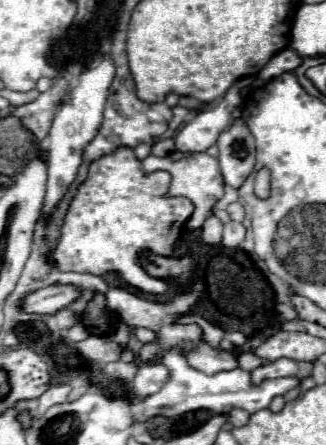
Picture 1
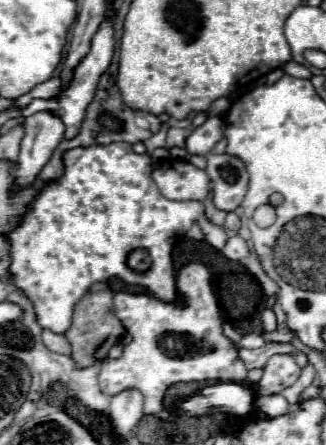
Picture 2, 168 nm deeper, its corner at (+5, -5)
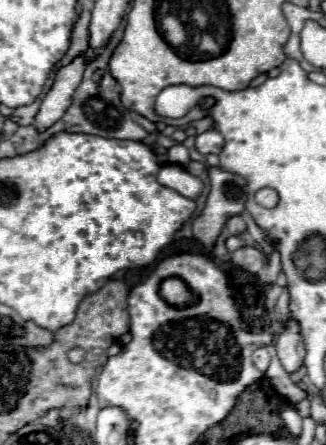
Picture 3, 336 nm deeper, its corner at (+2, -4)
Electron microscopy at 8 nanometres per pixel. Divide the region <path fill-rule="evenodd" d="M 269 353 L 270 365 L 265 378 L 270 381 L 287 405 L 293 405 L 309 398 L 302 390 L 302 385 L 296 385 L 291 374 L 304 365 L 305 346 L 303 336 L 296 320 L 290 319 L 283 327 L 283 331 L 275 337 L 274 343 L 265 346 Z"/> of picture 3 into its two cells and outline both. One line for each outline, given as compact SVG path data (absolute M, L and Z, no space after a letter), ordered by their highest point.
M290 319L283 331L275 337L277 358L288 374L293 374L304 365L305 346L296 320Z
M270 343L270 345L266 345L265 347L267 348L269 357L271 357L265 378L270 381L270 384L276 389L278 395L284 399L284 402L286 402L287 405L295 406L297 402L309 398L309 395L302 390L303 386L296 385L291 379L291 375L284 370L282 363L279 362L279 358L277 358L277 350L274 343Z

